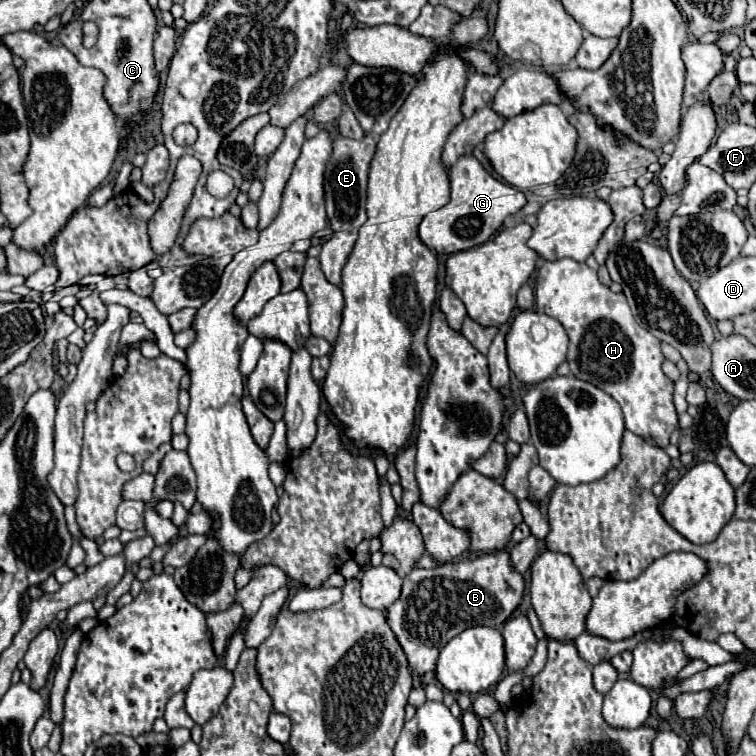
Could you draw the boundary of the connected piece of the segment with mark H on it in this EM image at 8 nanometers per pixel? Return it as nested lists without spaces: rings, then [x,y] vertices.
[[[561,258],[557,262],[543,262],[539,268],[535,304],[537,312],[559,320],[567,330],[571,374],[613,396],[623,410],[625,428],[641,436],[647,444],[665,450],[669,434],[677,424],[673,382],[661,372],[665,358],[659,350],[659,340],[633,320],[625,296],[613,294],[601,284],[597,272],[585,262]]]

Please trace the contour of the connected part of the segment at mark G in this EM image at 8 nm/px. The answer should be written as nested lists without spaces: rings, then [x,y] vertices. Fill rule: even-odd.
[[[475,148],[473,156],[461,156],[461,160],[453,164],[449,170],[451,200],[443,208],[429,212],[419,224],[421,242],[437,254],[455,254],[487,242],[501,228],[507,216],[517,214],[527,204],[525,194],[503,182],[480,149]]]

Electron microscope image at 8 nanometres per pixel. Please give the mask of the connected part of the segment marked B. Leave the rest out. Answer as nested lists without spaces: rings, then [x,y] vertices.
[[[507,550],[487,552],[475,560],[443,564],[431,570],[413,568],[405,580],[399,600],[387,610],[387,622],[401,644],[409,666],[417,674],[435,670],[443,644],[471,626],[503,626],[525,596],[525,576],[515,570]]]

